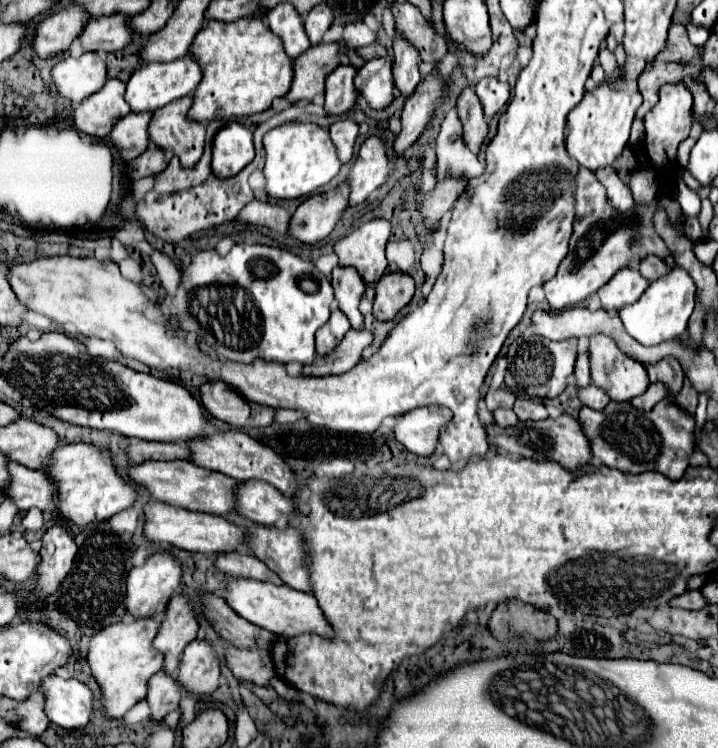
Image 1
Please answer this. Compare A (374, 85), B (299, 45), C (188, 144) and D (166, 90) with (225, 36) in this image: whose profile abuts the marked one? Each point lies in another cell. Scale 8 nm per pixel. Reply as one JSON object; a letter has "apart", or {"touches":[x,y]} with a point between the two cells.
{"A":"apart","B":{"touches":[279,38]},"C":{"touches":[188,112]},"D":{"touches":[200,69]}}

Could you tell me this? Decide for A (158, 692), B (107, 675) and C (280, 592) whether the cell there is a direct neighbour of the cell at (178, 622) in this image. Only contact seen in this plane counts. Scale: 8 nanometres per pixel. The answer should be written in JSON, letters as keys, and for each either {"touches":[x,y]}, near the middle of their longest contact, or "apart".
{"A":{"touches":[167,673]},"B":{"touches":[156,648]},"C":"apart"}

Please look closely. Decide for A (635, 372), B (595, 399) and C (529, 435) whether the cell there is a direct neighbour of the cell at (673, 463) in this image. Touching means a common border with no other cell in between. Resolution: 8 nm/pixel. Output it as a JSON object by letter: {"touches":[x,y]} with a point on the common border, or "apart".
{"A":{"touches":[619,401]},"B":{"touches":[595,409]},"C":{"touches":[587,437]}}

